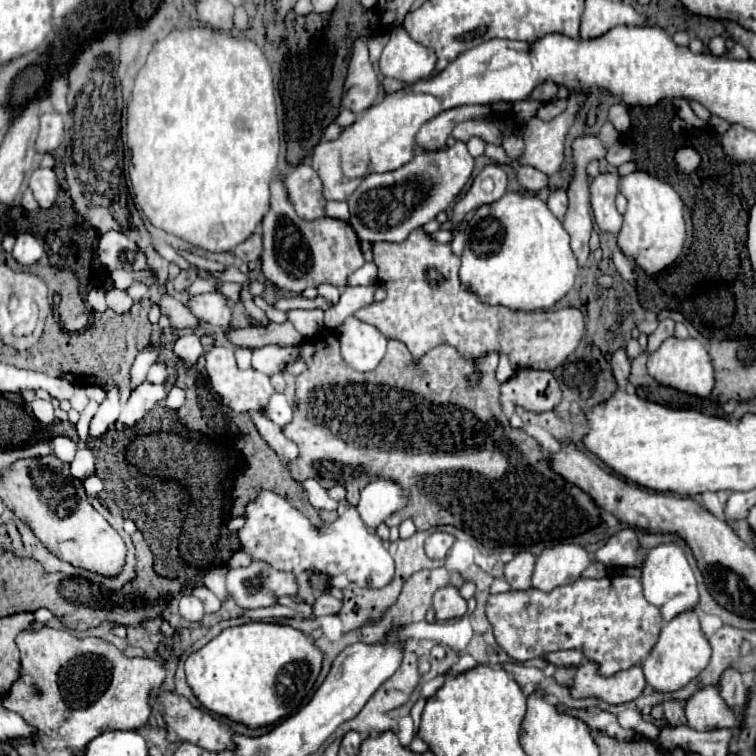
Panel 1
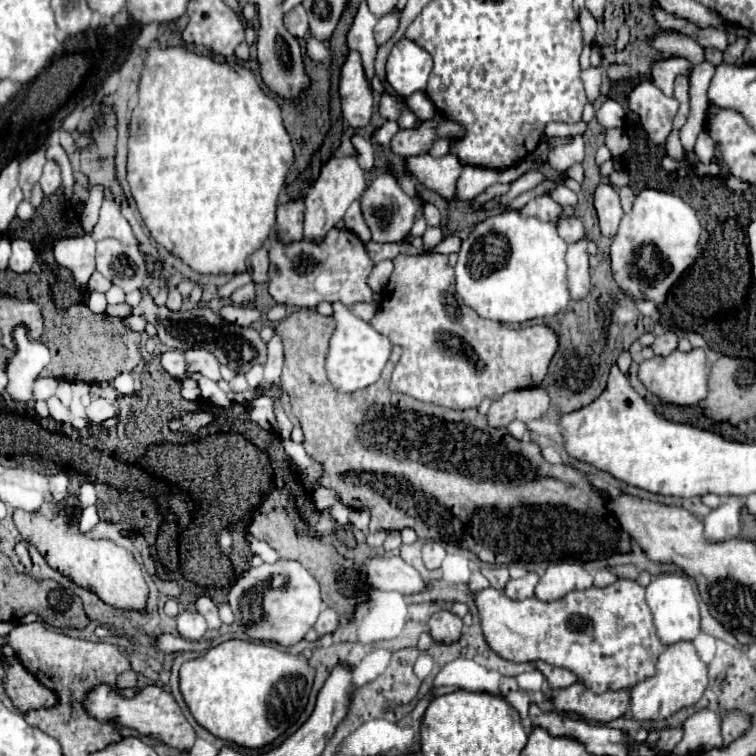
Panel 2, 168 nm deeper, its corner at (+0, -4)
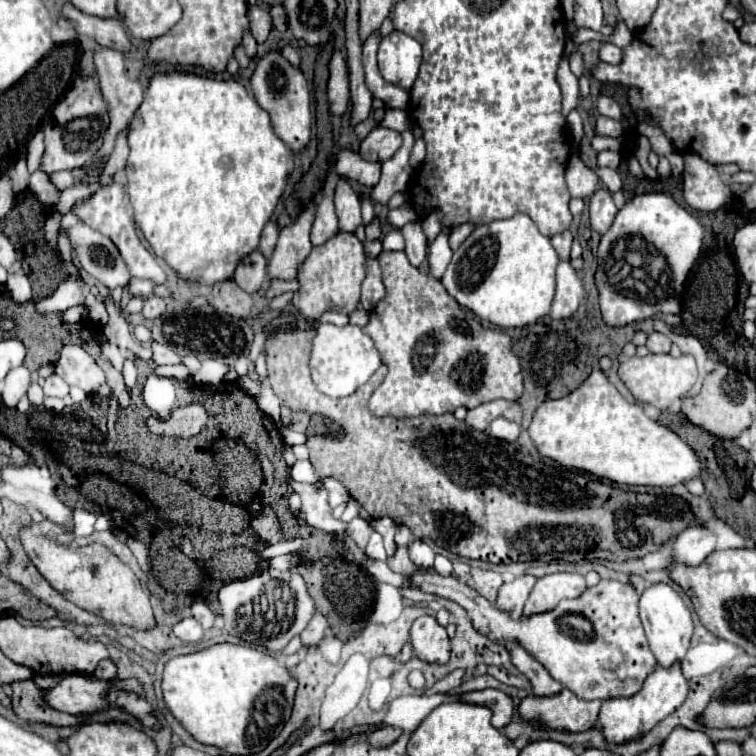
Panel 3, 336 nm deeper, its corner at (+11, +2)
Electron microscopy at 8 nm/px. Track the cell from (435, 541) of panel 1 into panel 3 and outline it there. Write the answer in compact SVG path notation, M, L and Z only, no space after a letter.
M414 540L410 544L410 560L418 566L418 568L432 568L434 564L434 550L424 542L424 540Z

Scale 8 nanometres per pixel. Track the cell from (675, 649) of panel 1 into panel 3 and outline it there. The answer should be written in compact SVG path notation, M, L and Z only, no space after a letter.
M674 662L668 668L656 666L654 672L650 672L648 678L644 680L644 686L640 688L640 692L636 692L634 696L604 700L600 718L598 718L598 726L602 726L602 732L608 742L622 744L626 740L632 740L632 738L652 730L652 726L656 726L660 720L664 720L668 714L672 714L676 708L680 708L684 704L684 700L688 698L688 690L690 690L690 682L684 678L680 662Z

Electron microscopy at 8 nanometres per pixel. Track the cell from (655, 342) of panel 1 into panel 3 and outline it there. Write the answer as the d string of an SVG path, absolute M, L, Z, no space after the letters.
M660 332L648 334L646 348L648 348L650 352L670 352L670 346L672 346L672 342L670 342L664 334L660 334Z

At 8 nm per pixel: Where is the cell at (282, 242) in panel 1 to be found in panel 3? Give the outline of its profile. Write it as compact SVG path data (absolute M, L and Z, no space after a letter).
M338 232L328 238L322 246L314 246L310 256L302 262L298 270L300 288L294 292L294 306L306 318L316 320L324 310L342 310L346 314L358 308L360 284L366 278L366 256L360 240L354 234Z

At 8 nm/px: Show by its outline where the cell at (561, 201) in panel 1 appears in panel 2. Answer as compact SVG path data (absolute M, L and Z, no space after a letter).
M563 218L563 220L559 220L557 230L559 230L559 236L561 236L567 244L579 242L579 240L585 236L585 230L583 230L583 224L581 224L579 218Z

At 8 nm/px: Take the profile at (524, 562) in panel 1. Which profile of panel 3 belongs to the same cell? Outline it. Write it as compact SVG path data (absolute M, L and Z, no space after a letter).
M518 576L516 580L502 584L500 590L498 590L496 606L500 610L510 612L512 618L520 618L524 602L526 602L526 598L528 598L534 582L536 582L534 576Z

